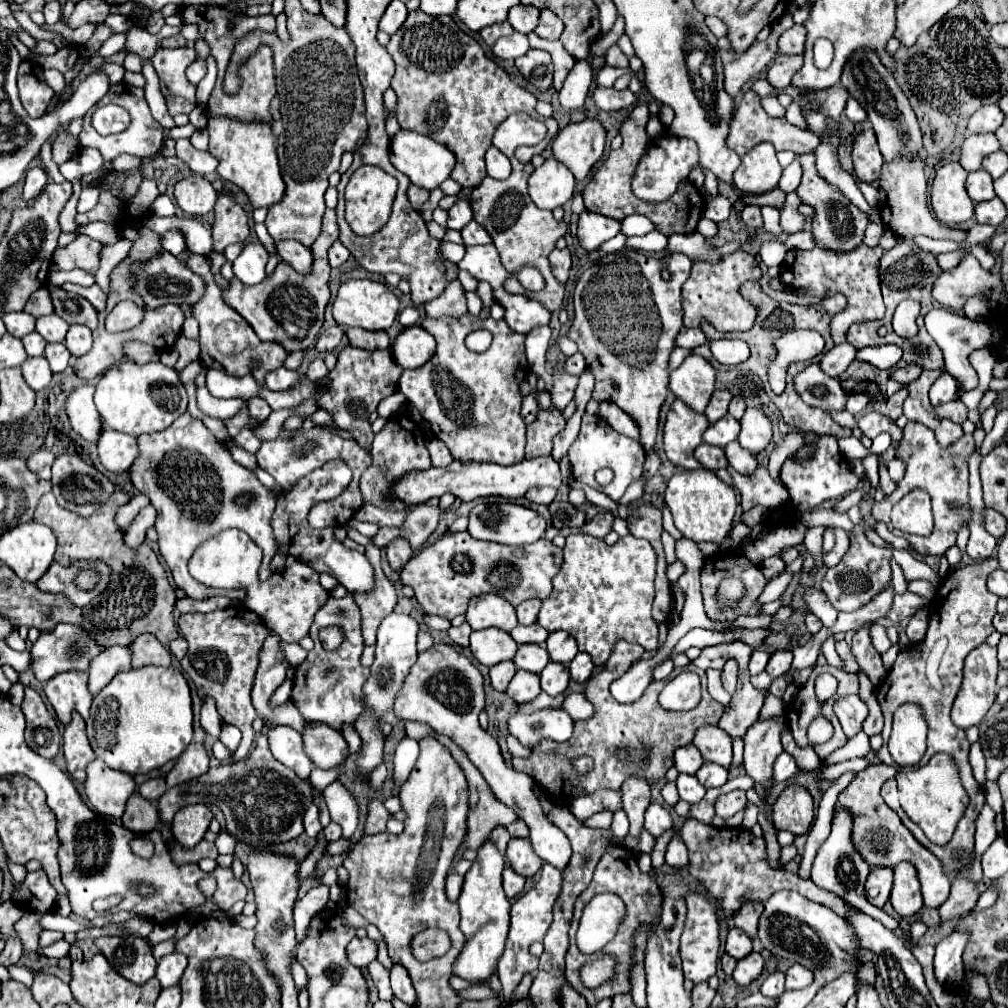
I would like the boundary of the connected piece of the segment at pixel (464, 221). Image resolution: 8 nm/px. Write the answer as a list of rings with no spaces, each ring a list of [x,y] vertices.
[[[459,200],[459,202],[449,210],[447,228],[451,228],[451,230],[461,230],[461,228],[467,226],[471,220],[473,220],[471,204],[469,204],[467,200]]]

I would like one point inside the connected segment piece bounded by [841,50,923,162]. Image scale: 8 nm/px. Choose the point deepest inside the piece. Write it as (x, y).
(864, 77)

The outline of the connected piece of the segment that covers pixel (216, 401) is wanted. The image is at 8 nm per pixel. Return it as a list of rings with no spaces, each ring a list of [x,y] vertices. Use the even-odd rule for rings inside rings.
[[[199,388],[199,390],[197,390],[197,406],[199,406],[205,414],[223,420],[223,418],[231,418],[239,408],[245,406],[245,402],[243,402],[243,400],[213,398],[207,388]]]

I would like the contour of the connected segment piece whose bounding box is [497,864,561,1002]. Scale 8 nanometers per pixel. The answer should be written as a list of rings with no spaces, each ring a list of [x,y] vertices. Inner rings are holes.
[[[543,864],[541,880],[529,892],[519,896],[511,906],[511,930],[509,930],[509,936],[507,936],[503,956],[499,958],[499,964],[497,964],[497,974],[499,974],[499,980],[503,984],[503,998],[507,1002],[511,1002],[511,994],[517,988],[517,984],[521,982],[521,978],[527,972],[537,970],[539,958],[535,958],[529,952],[529,946],[537,940],[543,940],[545,932],[549,930],[551,918],[553,918],[553,904],[555,904],[555,898],[557,898],[559,890],[561,890],[561,872],[553,866],[549,866],[549,864]]]

